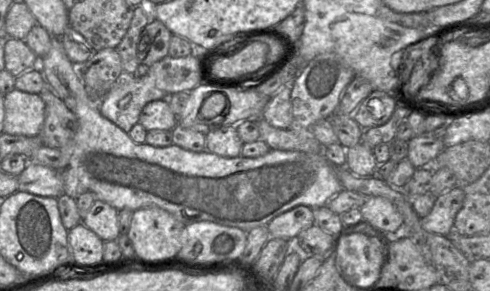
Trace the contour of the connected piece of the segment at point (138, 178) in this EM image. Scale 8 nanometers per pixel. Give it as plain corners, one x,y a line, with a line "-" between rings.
52,36
49,52
40,58
40,68
47,86
64,101
66,106
77,116
78,128
66,145
60,148
63,155
63,193
76,199
82,193
91,192
94,201
108,203
118,211
135,211
144,207
157,206
174,215
182,224
209,221
220,225
237,227
245,232
267,224
276,216
296,206
303,205
312,209
326,204
343,187
338,180
334,167
322,153
301,151
270,150
267,154
246,158
242,156
227,158
209,151
193,152
175,144
156,147
150,144
134,142
128,133
105,118
99,110
99,103
82,80
78,68
68,58
61,37

